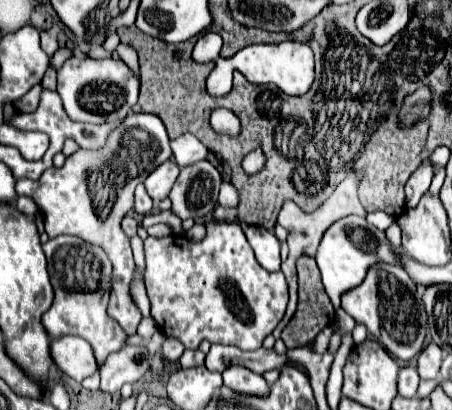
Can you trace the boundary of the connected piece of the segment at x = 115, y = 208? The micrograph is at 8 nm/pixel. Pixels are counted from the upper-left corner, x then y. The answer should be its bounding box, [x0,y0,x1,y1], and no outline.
[17,112,171,334]

